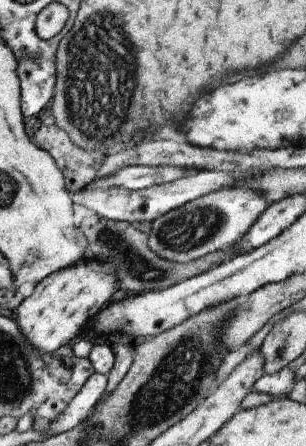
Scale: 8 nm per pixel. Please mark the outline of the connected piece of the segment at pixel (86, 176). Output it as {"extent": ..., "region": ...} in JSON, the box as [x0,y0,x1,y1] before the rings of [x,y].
{"extent":[33,123,109,194],"region":[[[55,123],[51,126],[41,125],[33,137],[35,144],[46,150],[55,160],[56,165],[62,170],[66,189],[72,194],[81,191],[86,184],[89,184],[98,174],[102,162],[109,156],[105,151],[99,149],[85,150],[78,144],[75,144],[71,137],[59,128]]]}

